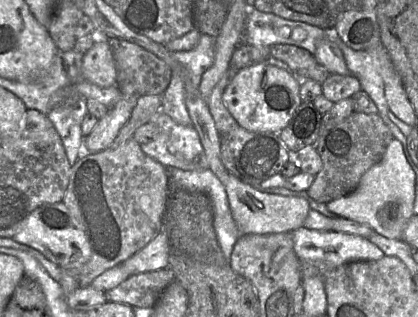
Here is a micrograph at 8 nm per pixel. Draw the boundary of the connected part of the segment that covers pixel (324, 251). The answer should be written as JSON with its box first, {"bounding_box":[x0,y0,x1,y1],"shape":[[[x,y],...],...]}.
{"bounding_box":[292,226,385,268],"shape":[[[302,226],[292,232],[294,250],[302,264],[318,264],[324,268],[385,256],[369,239],[337,231],[321,231]]]}

